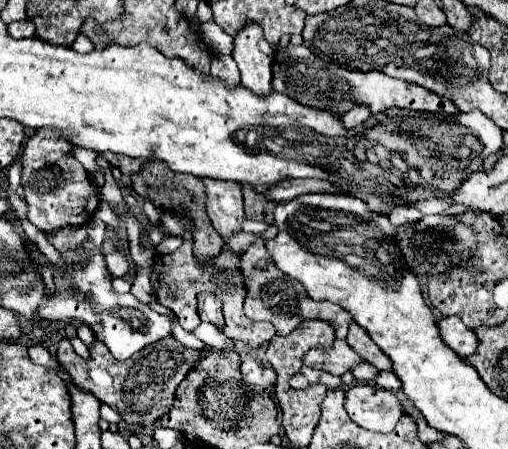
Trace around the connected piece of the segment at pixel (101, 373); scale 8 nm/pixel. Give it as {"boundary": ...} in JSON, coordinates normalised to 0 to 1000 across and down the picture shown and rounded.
{"boundary":[[[341,746],[281,773],[278,782],[270,782],[270,791],[262,791],[250,804],[222,800],[215,777],[191,759],[179,773],[175,804],[144,782],[136,755],[124,755],[112,782],[116,808],[128,817],[128,826],[140,835],[144,853],[156,866],[187,880],[199,898],[211,898],[254,947],[281,947],[281,951],[305,947],[309,933],[337,911],[344,889],[344,866],[352,862],[360,840],[384,817],[388,800],[400,791],[404,791],[400,777],[372,777],[352,768],[352,759]]]}

